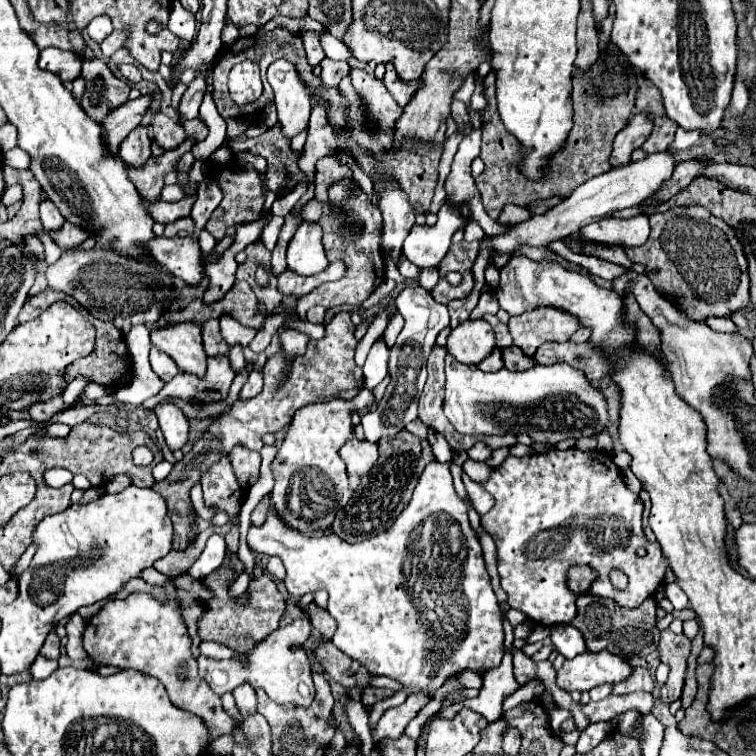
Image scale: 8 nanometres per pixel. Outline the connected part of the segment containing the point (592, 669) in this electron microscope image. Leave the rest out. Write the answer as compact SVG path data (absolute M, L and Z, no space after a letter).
M585 651L569 661L557 671L555 683L565 691L589 691L595 685L625 681L631 673L631 665L613 653Z

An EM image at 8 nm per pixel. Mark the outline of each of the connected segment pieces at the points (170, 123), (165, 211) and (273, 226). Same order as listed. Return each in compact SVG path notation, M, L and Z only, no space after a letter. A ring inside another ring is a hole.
M157 111L151 119L151 125L155 129L153 139L163 147L163 149L175 149L179 147L183 141L187 141L187 133L181 127L179 121L169 119L165 113Z
M183 197L177 203L163 202L160 200L157 203L153 203L153 205L147 205L147 213L157 223L173 223L173 221L177 221L181 217L189 217L195 199L197 197Z
M275 217L275 221L269 221L269 223L265 225L265 229L263 229L263 233L261 233L261 241L263 241L263 245L265 245L269 251L273 251L275 243L277 243L277 239L279 239L279 231L281 231L283 223L285 223L283 217Z

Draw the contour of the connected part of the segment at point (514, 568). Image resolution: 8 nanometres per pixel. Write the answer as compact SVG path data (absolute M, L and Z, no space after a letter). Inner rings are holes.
M573 447L567 451L553 449L547 455L531 457L509 455L499 467L491 471L483 487L493 495L495 505L489 513L481 515L481 527L493 537L497 545L497 571L501 587L507 593L507 603L513 609L525 613L527 619L547 627L573 621L575 593L567 589L567 569L579 563L587 563L597 571L597 581L591 587L591 593L613 599L617 605L629 609L643 603L657 591L657 587L661 587L667 571L667 561L663 561L659 545L647 541L641 529L643 503L639 495L627 489L627 485L623 483L623 475L609 453L579 451ZM637 547L645 547L647 555L637 557ZM613 569L627 575L629 583L625 589L617 589L611 583L609 573Z

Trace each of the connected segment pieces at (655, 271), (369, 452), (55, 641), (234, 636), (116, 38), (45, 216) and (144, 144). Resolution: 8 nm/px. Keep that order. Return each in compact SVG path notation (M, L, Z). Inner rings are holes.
M693 205L693 207L671 207L667 209L665 213L655 213L651 215L651 221L653 221L653 229L651 229L651 235L649 235L649 241L641 247L629 247L627 249L627 255L635 261L635 263L645 263L647 265L647 277L653 281L653 285L659 289L659 291L665 291L669 295L673 295L681 307L683 307L683 313L691 319L697 319L697 321L705 321L705 317L713 315L713 317L725 317L725 315L731 315L733 311L741 311L747 303L749 303L749 275L747 275L747 259L745 259L745 253L741 249L741 243L737 241L733 229L723 221L723 219L717 219L715 215L711 215L705 207L699 207L699 205ZM731 241L737 241L737 269L735 269L735 249L731 247Z
M355 437L355 443L353 441L345 443L343 449L339 451L339 455L343 457L349 475L363 477L367 473L367 469L371 469L371 465L377 461L379 451L377 451L377 445L371 445L367 441L361 441Z
M57 633L47 635L47 641L43 643L41 655L47 659L59 659L59 635Z
M227 563L211 575L207 575L205 583L215 593L215 597L209 603L205 603L205 615L201 619L201 641L217 641L235 651L249 653L259 641L263 641L269 633L273 633L279 627L279 619L285 611L285 599L279 593L275 581L269 575L261 575L249 583L249 605L237 605L235 599L231 599L227 593L233 579L233 571Z
M115 31L115 33L111 33L111 35L101 43L101 51L103 51L105 57L111 57L123 43L125 43L125 33Z
M43 201L39 211L41 211L43 227L45 227L47 231L55 231L55 229L59 229L59 227L65 223L65 217L59 213L59 209L57 209L51 201Z
M139 125L123 139L123 143L119 147L119 157L127 165L143 165L143 161L147 161L147 157L151 157L151 139L149 139L145 127Z

